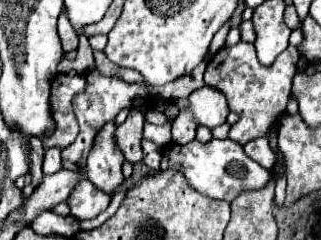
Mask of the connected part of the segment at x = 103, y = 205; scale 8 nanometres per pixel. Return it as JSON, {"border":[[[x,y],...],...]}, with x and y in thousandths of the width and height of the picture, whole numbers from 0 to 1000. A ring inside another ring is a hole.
{"border":[[[259,746],[234,804],[209,829],[209,854],[221,871],[221,896],[259,913],[296,913],[308,888],[321,888],[346,846],[346,813],[302,788],[283,754]]]}

